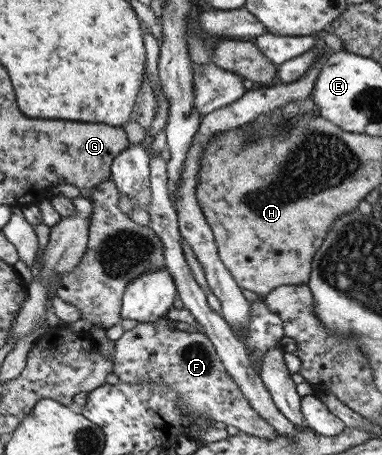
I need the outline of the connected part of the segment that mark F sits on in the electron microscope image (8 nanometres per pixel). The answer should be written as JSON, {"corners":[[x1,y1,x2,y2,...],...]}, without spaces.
{"corners":[[166,316,153,323,137,323,115,341,112,373,123,383,150,381,169,387,177,394,177,402,193,417,233,426,238,432,263,439,273,439,273,427,261,420,247,399,241,395,233,379,226,373,214,351,214,345,203,333,181,331,170,327]]}

